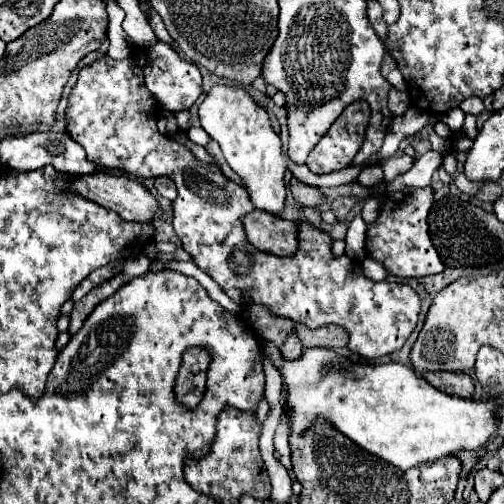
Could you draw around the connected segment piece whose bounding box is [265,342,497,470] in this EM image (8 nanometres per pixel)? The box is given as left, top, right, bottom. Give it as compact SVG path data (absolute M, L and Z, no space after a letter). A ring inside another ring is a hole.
M267 342L265 352L273 366L279 370L283 384L285 384L285 406L287 416L291 418L289 432L291 434L305 434L311 422L327 420L333 424L341 434L351 438L363 450L375 454L377 458L401 468L409 470L421 462L433 462L441 456L455 454L459 450L473 450L487 442L493 432L497 432L497 418L495 418L495 402L475 402L463 400L457 396L449 396L403 364L387 362L387 364L369 364L369 362L353 362L349 356L337 354L329 348L307 348L299 360L285 360L281 358L279 348Z

